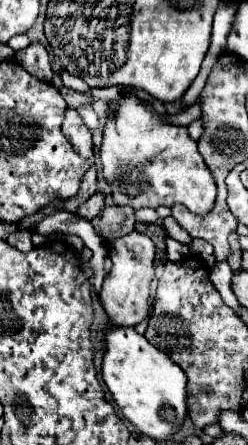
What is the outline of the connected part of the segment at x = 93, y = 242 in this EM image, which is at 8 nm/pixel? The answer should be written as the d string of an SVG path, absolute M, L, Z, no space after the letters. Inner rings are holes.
M56 211L44 219L40 219L40 225L36 225L34 233L38 235L50 235L50 233L62 233L64 237L68 235L78 235L88 249L92 249L94 257L90 259L90 267L94 271L94 281L92 281L93 291L96 296L102 288L102 281L104 281L104 259L106 259L106 243L102 237L96 235L94 227L90 221L78 217L76 213L68 213L68 211Z

